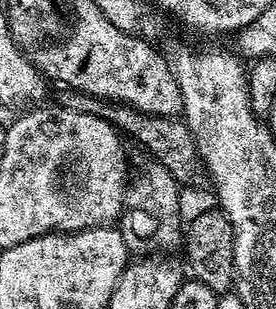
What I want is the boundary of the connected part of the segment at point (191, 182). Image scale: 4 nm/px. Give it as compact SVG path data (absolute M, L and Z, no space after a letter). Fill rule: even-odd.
M68 89L61 92L63 93L57 101L60 108L77 111L78 114L97 115L98 118L105 119L111 125L114 125L116 130L124 134L129 133L153 155L152 160L156 164L166 167L181 187L199 189L206 184L207 186L210 184L210 176L204 170L202 158L198 155L195 136L184 120L168 117L150 118L147 114L138 112L133 108L103 101L99 97L91 96L88 93Z

